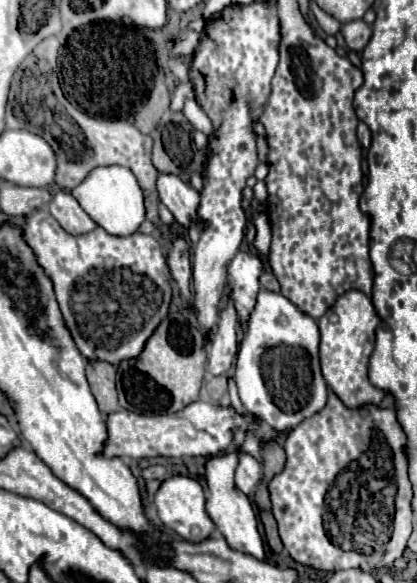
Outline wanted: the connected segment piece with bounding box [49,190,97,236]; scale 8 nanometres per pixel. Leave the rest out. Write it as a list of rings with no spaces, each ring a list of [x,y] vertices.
[[[59,190],[53,196],[53,200],[49,204],[49,212],[69,234],[77,236],[77,234],[85,234],[85,232],[91,232],[97,228],[97,224],[85,214],[85,210],[79,206],[79,202],[67,190]]]

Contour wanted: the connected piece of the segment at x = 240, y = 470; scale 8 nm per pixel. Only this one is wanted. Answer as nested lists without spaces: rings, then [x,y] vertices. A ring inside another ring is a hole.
[[[251,454],[239,456],[239,466],[235,470],[235,484],[243,494],[249,494],[253,486],[259,484],[259,462]]]

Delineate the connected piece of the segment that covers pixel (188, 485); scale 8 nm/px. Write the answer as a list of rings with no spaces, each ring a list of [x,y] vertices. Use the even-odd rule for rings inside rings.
[[[187,476],[167,478],[161,484],[159,492],[155,494],[155,506],[157,506],[157,514],[159,514],[161,522],[165,526],[169,526],[173,532],[177,532],[187,542],[203,542],[215,530],[215,524],[213,524],[213,520],[209,518],[209,514],[205,510],[203,488],[193,478],[187,478]]]

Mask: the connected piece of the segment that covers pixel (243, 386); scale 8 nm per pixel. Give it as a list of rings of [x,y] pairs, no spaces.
[[[261,290],[235,364],[235,382],[245,410],[279,432],[295,428],[305,418],[321,410],[327,402],[329,388],[321,376],[317,352],[317,322],[302,313],[285,296]]]

